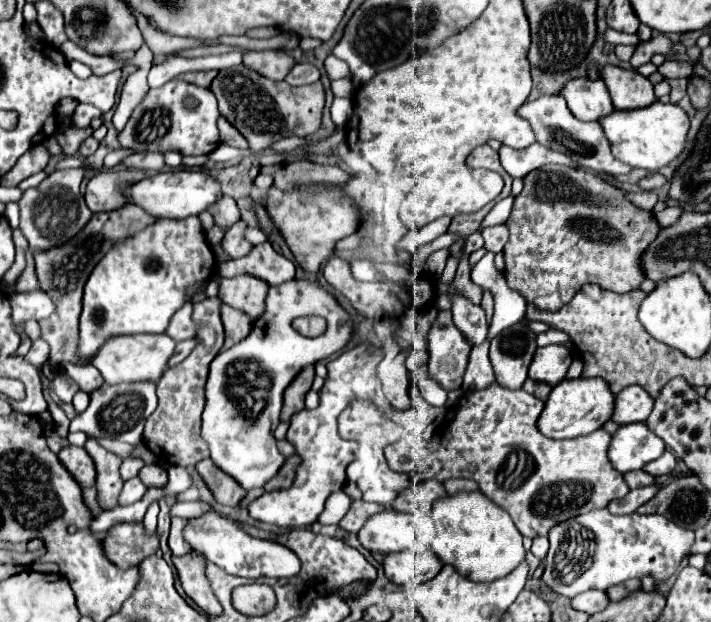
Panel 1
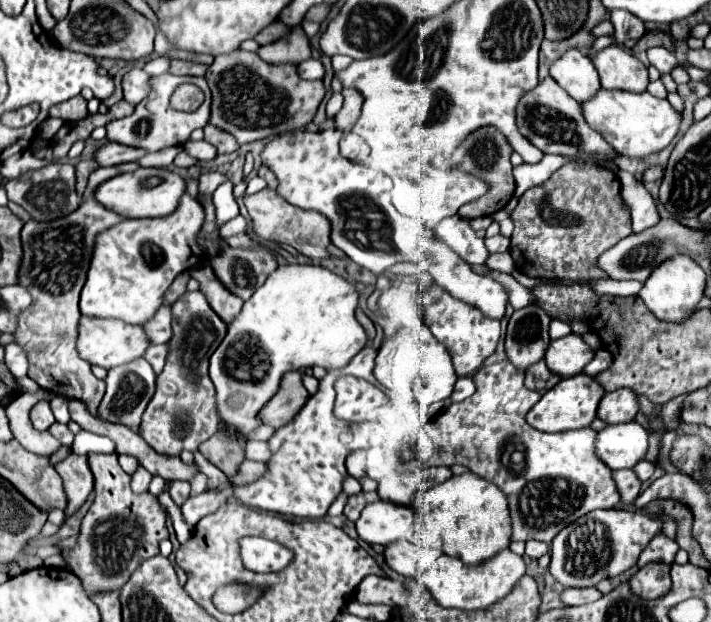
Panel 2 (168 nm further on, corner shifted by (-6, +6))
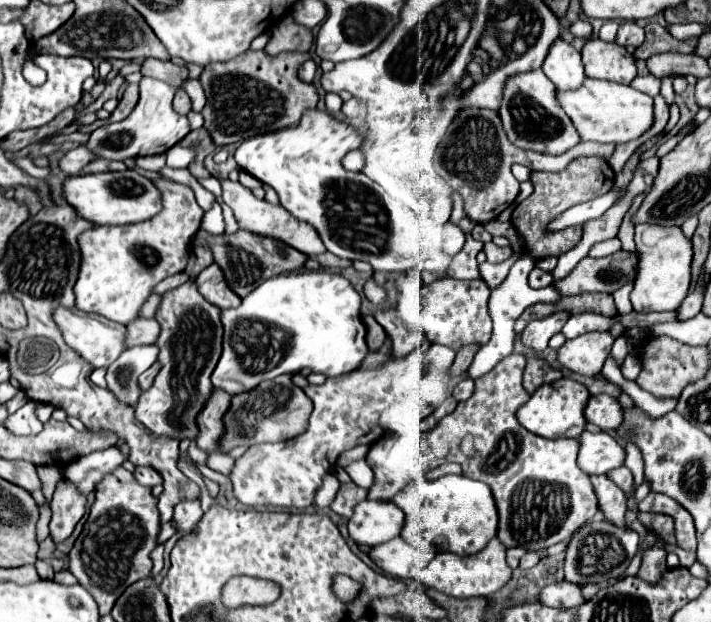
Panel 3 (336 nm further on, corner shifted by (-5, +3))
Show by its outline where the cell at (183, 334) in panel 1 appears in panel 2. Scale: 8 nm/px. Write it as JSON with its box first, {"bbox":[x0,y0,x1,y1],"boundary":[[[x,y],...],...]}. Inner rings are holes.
{"bbox":[144,306,172,344],"boundary":[[[162,306],[156,316],[144,324],[146,336],[154,344],[166,344],[172,338],[172,306]]]}

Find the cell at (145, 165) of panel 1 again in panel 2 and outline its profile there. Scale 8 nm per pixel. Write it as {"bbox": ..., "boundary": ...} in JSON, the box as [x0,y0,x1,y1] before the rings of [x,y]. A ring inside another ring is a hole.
{"bbox":[96,142,148,166],"boundary":[[[110,142],[96,152],[96,160],[100,166],[118,166],[124,162],[138,162],[146,154],[148,154],[146,150],[138,150],[132,146],[122,146],[122,144]]]}

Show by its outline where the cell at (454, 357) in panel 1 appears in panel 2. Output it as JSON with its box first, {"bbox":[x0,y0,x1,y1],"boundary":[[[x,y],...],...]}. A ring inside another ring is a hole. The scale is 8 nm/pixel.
{"bbox":[420,286,500,376],"boundary":[[[432,286],[422,298],[420,304],[426,308],[426,324],[434,338],[444,344],[444,348],[450,352],[452,366],[458,376],[472,376],[482,362],[494,352],[496,342],[500,338],[500,322],[486,318],[480,310],[466,306],[464,302],[452,298],[446,290],[440,286]]]}

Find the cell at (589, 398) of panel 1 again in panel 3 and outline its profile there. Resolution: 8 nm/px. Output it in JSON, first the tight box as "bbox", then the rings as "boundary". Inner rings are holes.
{"bbox":[517,377,589,439],"boundary":[[[561,377],[559,381],[553,381],[549,385],[541,385],[541,389],[537,389],[529,401],[525,405],[521,405],[521,409],[517,411],[517,421],[527,429],[533,431],[535,435],[553,439],[553,437],[567,437],[567,439],[577,439],[583,431],[585,431],[585,417],[583,417],[583,409],[589,401],[589,391],[573,381],[571,377]]]}

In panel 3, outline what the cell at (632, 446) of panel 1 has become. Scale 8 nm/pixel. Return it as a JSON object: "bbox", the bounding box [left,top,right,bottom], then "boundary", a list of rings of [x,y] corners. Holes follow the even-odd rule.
{"bbox":[577,433,625,475],"boundary":[[[581,433],[577,465],[591,475],[603,475],[621,467],[625,461],[625,449],[609,433]]]}

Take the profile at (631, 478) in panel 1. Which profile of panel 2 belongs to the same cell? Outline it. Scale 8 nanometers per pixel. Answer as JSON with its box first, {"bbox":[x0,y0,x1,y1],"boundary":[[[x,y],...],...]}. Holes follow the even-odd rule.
{"bbox":[614,470,642,506],"boundary":[[[616,470],[614,480],[616,480],[616,486],[620,490],[622,504],[630,506],[634,502],[634,498],[640,494],[642,482],[638,482],[638,476],[634,474],[634,470]]]}

